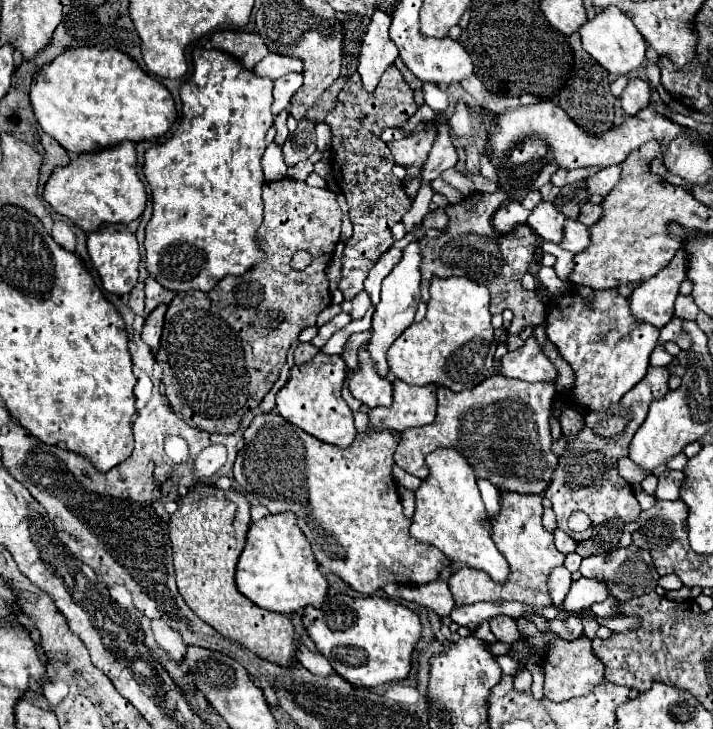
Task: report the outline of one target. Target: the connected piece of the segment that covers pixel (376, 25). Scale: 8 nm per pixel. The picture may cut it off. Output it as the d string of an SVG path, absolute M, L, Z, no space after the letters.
M376 9L368 23L358 53L358 73L362 77L366 91L376 89L386 67L392 65L394 59L398 57L398 49L394 47L394 41L388 35L388 27L390 27L390 15Z

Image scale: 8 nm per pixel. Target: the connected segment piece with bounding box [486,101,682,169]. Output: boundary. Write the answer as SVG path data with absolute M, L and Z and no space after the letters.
M542 101L538 105L518 107L518 109L510 109L510 111L498 115L494 119L494 127L488 131L486 139L492 147L492 161L506 161L508 151L516 145L518 139L522 139L526 135L538 135L552 147L552 157L560 165L560 169L576 169L576 167L590 167L590 165L600 165L600 167L620 165L628 157L628 153L636 151L642 143L656 139L666 147L668 139L674 139L678 135L678 131L682 131L682 127L678 123L672 123L670 119L662 117L654 109L654 105L648 105L636 117L630 117L620 127L606 131L606 135L590 137L590 135L582 133L582 129L576 127L572 123L572 119L568 115L564 115L564 111L558 105L554 105L552 101Z

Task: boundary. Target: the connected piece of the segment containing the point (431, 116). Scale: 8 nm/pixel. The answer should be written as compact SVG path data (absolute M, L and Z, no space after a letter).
M426 103L418 107L418 111L400 127L408 135L400 141L386 143L394 161L398 165L406 165L408 175L416 177L422 173L422 165L432 149L436 139L436 111L430 109Z

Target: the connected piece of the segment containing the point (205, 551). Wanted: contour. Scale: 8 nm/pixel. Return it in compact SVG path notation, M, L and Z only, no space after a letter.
M198 483L184 497L178 497L176 503L178 503L178 509L176 509L176 513L170 515L168 531L170 531L172 551L174 551L174 569L176 569L178 591L184 597L184 601L188 603L188 607L198 617L202 617L208 625L212 625L218 633L242 643L246 649L254 651L262 659L270 659L270 661L282 663L282 665L290 663L290 659L294 659L294 651L296 651L296 635L294 635L292 621L286 615L274 615L266 609L260 609L258 605L250 603L234 587L234 573L236 573L238 555L242 553L242 547L246 543L246 531L252 523L248 499L242 493L236 493L232 489L222 491L214 485Z

